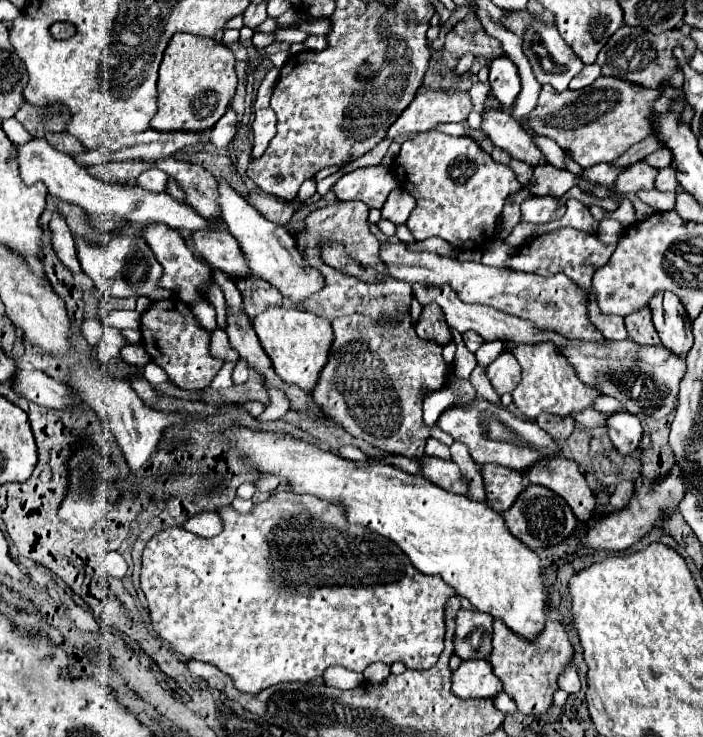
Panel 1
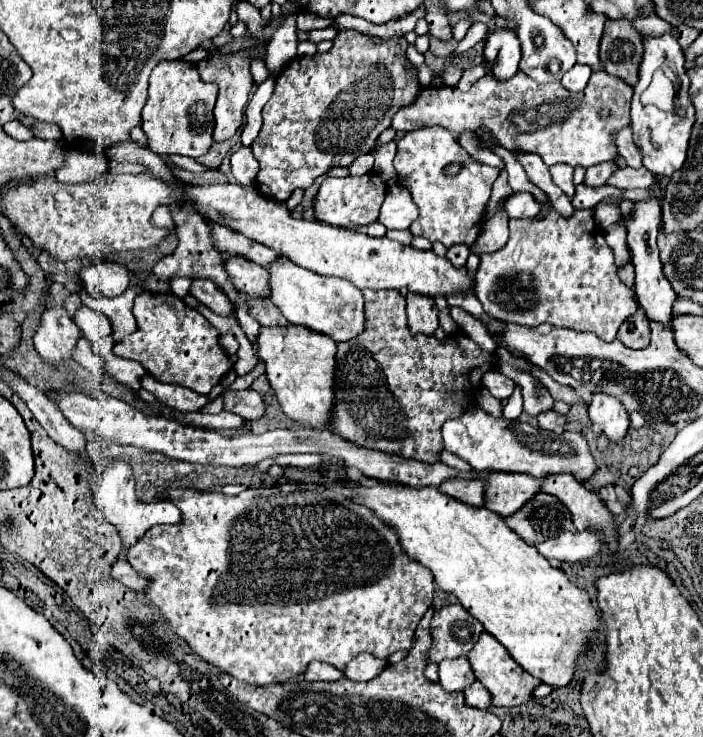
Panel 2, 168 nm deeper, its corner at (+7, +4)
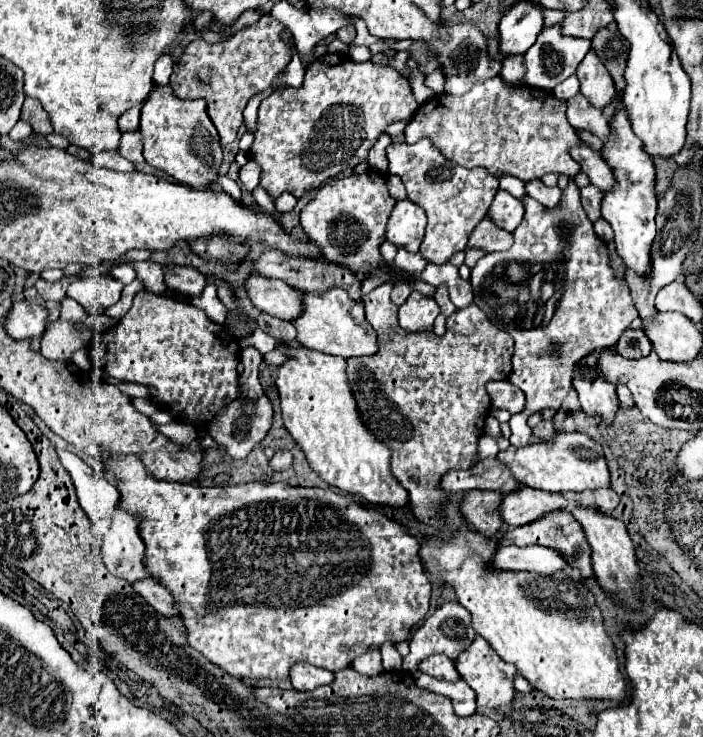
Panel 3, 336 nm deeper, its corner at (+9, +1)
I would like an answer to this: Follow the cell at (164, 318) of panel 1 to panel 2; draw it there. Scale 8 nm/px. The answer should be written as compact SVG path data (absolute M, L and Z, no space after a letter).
M142 291L134 299L132 313L138 329L114 345L114 355L138 361L158 381L182 385L200 395L208 395L210 389L232 369L230 357L218 343L218 329L176 295Z

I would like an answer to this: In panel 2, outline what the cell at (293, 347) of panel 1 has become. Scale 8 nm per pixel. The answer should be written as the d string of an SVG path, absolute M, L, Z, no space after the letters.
M262 327L258 335L258 359L266 361L266 377L282 411L312 429L330 429L334 411L336 341L306 327Z

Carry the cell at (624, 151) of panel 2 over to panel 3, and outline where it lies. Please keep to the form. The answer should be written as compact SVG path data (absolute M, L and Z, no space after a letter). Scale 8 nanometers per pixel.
M576 94L568 100L568 118L574 128L588 130L602 142L608 142L608 138L612 136L608 118L602 114L602 110L590 106L590 102L582 94Z

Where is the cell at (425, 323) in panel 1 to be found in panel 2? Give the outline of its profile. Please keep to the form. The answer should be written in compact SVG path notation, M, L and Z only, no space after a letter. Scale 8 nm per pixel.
M406 295L406 319L412 333L432 335L438 329L438 307L426 295Z

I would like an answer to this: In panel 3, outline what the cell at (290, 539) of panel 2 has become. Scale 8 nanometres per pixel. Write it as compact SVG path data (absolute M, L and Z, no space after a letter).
M104 458L104 464L110 474L114 474L118 482L118 490L122 494L120 502L126 506L126 510L136 512L142 516L140 524L140 536L146 544L146 558L144 566L146 572L156 578L162 586L166 586L174 598L174 604L178 608L178 614L182 618L182 624L188 632L188 642L194 650L198 650L206 660L222 668L224 672L232 674L240 680L284 680L288 678L290 668L296 662L310 662L312 666L326 668L330 672L344 670L354 662L354 658L364 656L370 650L380 650L384 642L402 642L412 636L414 626L424 620L428 614L428 602L430 602L430 582L426 576L426 570L422 568L420 556L418 556L418 540L398 522L386 518L378 510L370 506L362 506L352 496L342 496L332 490L322 488L300 488L290 486L284 482L248 482L248 484L234 484L234 486L198 486L198 484L180 484L180 482L164 482L156 480L146 472L142 462L136 458Z

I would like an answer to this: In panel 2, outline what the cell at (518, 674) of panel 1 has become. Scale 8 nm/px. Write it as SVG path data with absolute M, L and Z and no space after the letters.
M486 631L480 635L474 649L468 653L468 661L476 679L490 691L494 707L524 705L532 697L532 689L540 685L540 681L536 677L530 677L530 673L524 673L524 669L508 655L508 651L504 651L504 647Z

